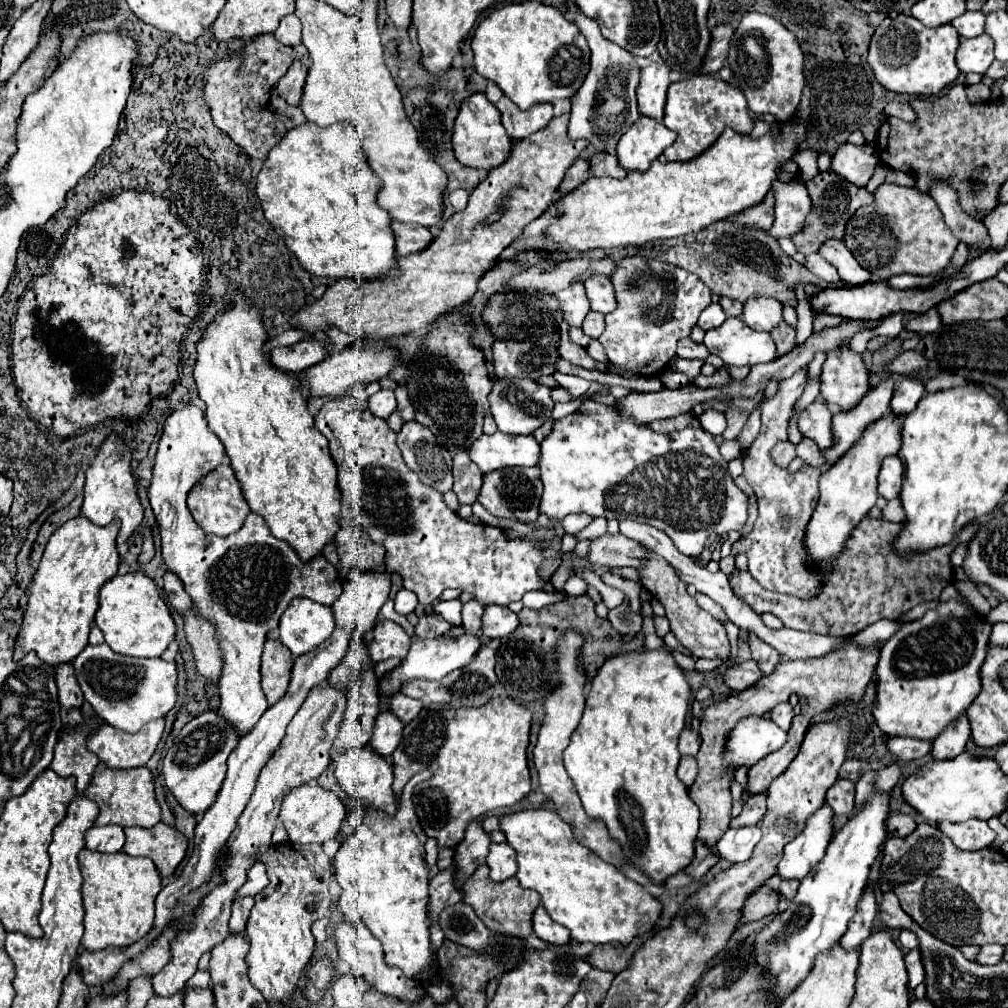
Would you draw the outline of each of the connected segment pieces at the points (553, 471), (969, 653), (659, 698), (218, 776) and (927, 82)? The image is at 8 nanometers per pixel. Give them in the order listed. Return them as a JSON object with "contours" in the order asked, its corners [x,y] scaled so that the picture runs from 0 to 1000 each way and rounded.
{"contours":[[[[579,397],[577,403],[571,409],[567,409],[567,411],[563,411],[563,413],[550,419],[550,425],[548,425],[546,433],[542,433],[536,442],[540,444],[540,452],[536,452],[536,458],[534,458],[537,467],[536,475],[540,482],[538,494],[536,495],[536,508],[542,510],[544,514],[558,516],[560,512],[569,508],[569,510],[583,510],[587,514],[599,512],[603,516],[605,514],[611,514],[611,516],[637,516],[637,520],[657,524],[657,528],[661,528],[669,536],[671,544],[677,550],[687,552],[687,554],[692,552],[698,546],[698,542],[702,540],[702,536],[706,536],[710,530],[720,530],[720,528],[726,528],[726,526],[734,528],[738,524],[740,516],[742,516],[742,492],[728,480],[728,476],[726,476],[726,472],[722,468],[722,458],[716,454],[716,450],[712,446],[714,442],[710,440],[708,431],[700,429],[696,423],[692,423],[692,425],[681,423],[679,427],[657,431],[657,429],[645,427],[641,421],[633,421],[627,413],[619,413],[611,403],[601,403],[601,401],[591,399],[591,397]]],[[[950,595],[935,597],[929,605],[921,605],[917,613],[899,617],[899,623],[895,623],[895,627],[891,627],[887,635],[881,635],[873,643],[873,657],[869,661],[871,683],[869,683],[869,696],[865,702],[871,722],[881,730],[903,730],[925,736],[942,716],[946,716],[942,718],[942,722],[938,722],[938,726],[935,726],[935,730],[931,730],[931,734],[925,736],[923,748],[927,754],[948,752],[962,732],[962,718],[954,708],[972,687],[970,665],[978,653],[980,631],[982,631],[982,619],[978,619],[976,611]]],[[[637,643],[633,647],[601,653],[587,673],[581,704],[560,744],[560,762],[569,774],[583,810],[599,813],[605,829],[615,835],[625,855],[639,863],[649,875],[659,875],[663,869],[679,863],[688,851],[692,800],[685,794],[681,780],[671,770],[675,756],[673,730],[681,722],[685,690],[687,683],[681,669],[663,643]]],[[[204,704],[198,710],[190,712],[175,730],[171,742],[161,754],[161,770],[175,794],[187,806],[202,806],[208,802],[208,798],[212,798],[224,772],[224,754],[234,742],[236,734],[238,728],[214,704]]],[[[891,14],[881,16],[869,28],[863,50],[861,50],[861,63],[869,75],[869,79],[883,91],[893,93],[931,93],[935,87],[942,85],[952,69],[946,62],[948,48],[952,44],[952,34],[944,28],[944,24],[937,24],[931,28],[921,28],[913,20]]]]}

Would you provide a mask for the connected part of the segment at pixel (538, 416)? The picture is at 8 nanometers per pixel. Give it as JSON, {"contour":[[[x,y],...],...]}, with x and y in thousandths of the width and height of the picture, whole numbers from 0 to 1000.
{"contour":[[[498,375],[490,379],[488,389],[484,391],[486,399],[486,411],[494,421],[494,427],[500,431],[528,431],[542,415],[546,415],[550,399],[546,395],[546,385],[536,383],[526,375]]]}

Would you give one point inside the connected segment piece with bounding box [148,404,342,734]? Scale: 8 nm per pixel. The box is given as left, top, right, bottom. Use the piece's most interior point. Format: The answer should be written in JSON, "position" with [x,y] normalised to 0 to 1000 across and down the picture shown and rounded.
{"position":[240,578]}

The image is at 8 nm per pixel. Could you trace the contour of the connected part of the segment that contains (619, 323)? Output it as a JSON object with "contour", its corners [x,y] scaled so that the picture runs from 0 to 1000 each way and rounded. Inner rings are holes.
{"contour":[[[625,254],[617,256],[613,264],[607,272],[613,306],[601,312],[601,327],[593,339],[615,367],[651,373],[671,353],[671,339],[685,333],[694,310],[704,302],[706,290],[692,274],[657,258]]]}

